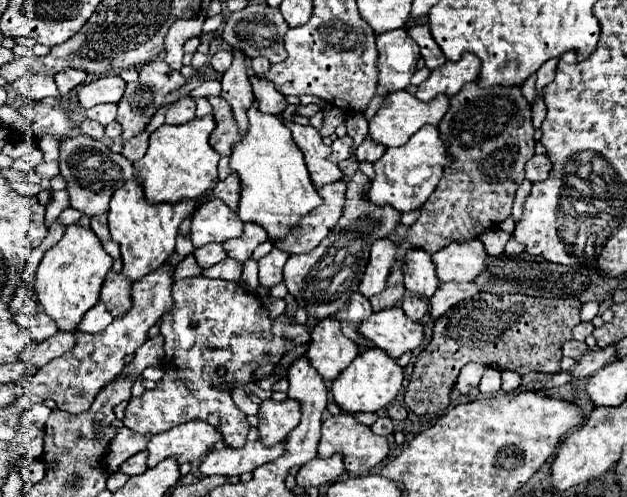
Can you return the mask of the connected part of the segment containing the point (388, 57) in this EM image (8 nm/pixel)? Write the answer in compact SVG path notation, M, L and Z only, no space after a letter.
M392 29L388 33L380 33L376 37L378 45L378 97L388 97L388 93L396 93L410 85L410 77L416 71L416 61L420 57L418 45L410 39L406 29Z

